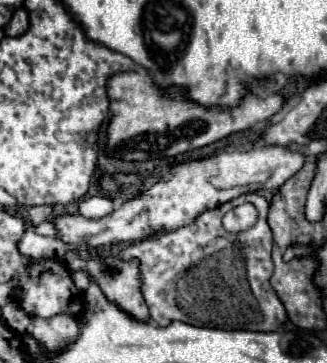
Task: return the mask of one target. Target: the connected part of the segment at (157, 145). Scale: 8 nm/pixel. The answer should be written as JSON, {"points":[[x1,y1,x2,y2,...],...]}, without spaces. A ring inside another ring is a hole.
{"points":[[114,73,108,77,106,81,106,95,110,99,110,123,108,123,108,131,106,131,106,147,104,153,108,157,116,157,122,161,148,161,148,159,160,159,160,153,164,157,176,157,180,153,188,153,200,147,206,147,214,141,220,141,224,137,228,137,230,133,238,133,244,129,254,127,256,123,268,121,274,113,278,113,284,105,282,95,270,95,266,99,258,99,254,93,248,93,238,109,228,109,228,111,220,111,220,109,202,109,200,105,194,105,192,101,184,99,184,95,180,93,180,89,168,89,162,91,154,85,152,77,146,73]]}

